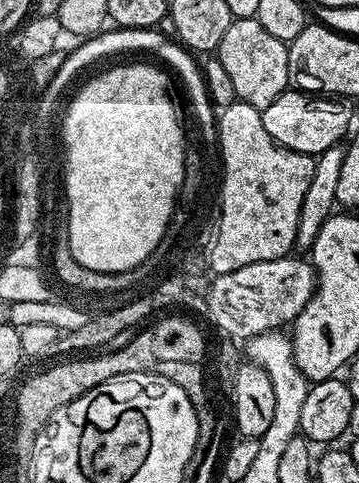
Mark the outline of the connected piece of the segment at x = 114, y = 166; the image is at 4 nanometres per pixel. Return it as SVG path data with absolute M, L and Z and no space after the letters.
M137 60L134 66L117 66L114 70L105 70L98 78L93 78L73 99L65 110L65 123L61 134L65 137L65 198L69 201L69 242L71 252L83 268L95 268L95 272L123 272L139 264L150 261L156 252L156 246L163 240L172 220L173 210L178 206L185 176L185 156L187 141L181 131L181 122L177 119L177 106L169 95L169 82L165 79L166 71L160 65L148 66L148 61Z

